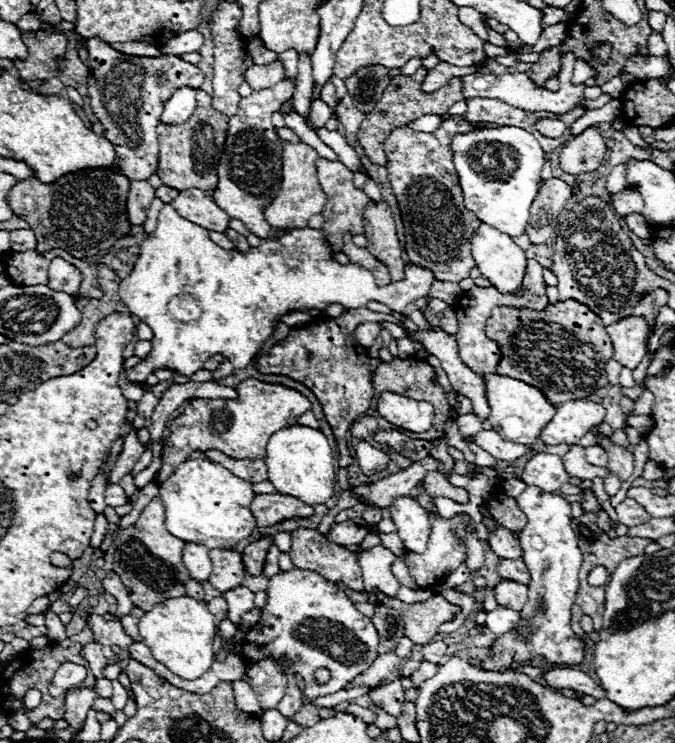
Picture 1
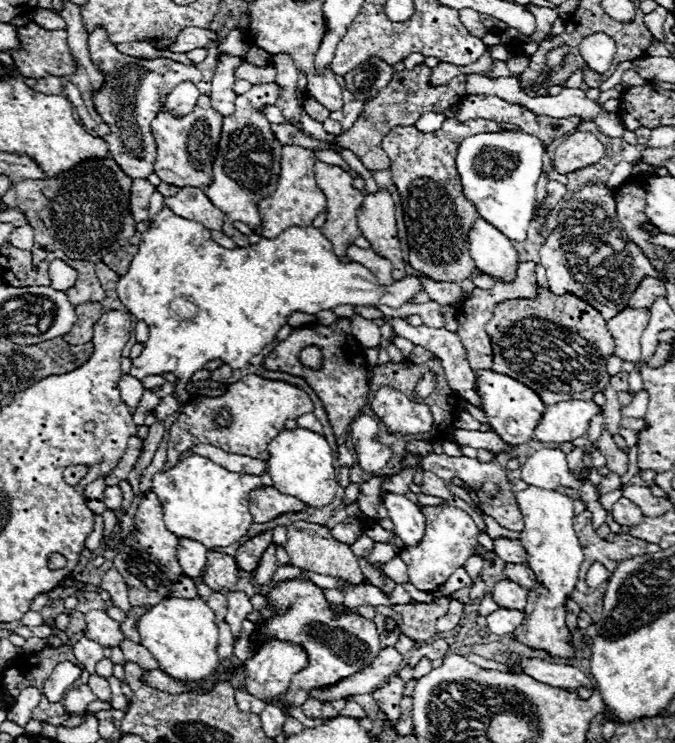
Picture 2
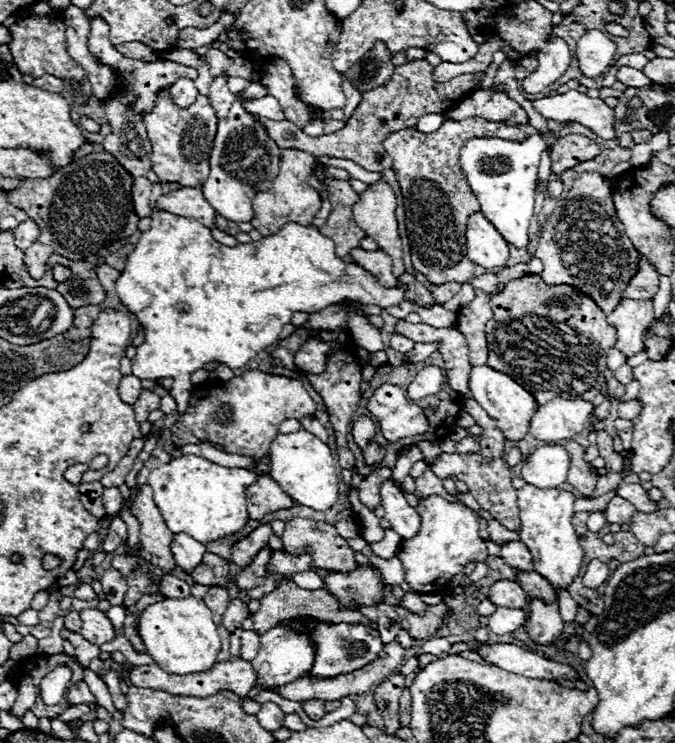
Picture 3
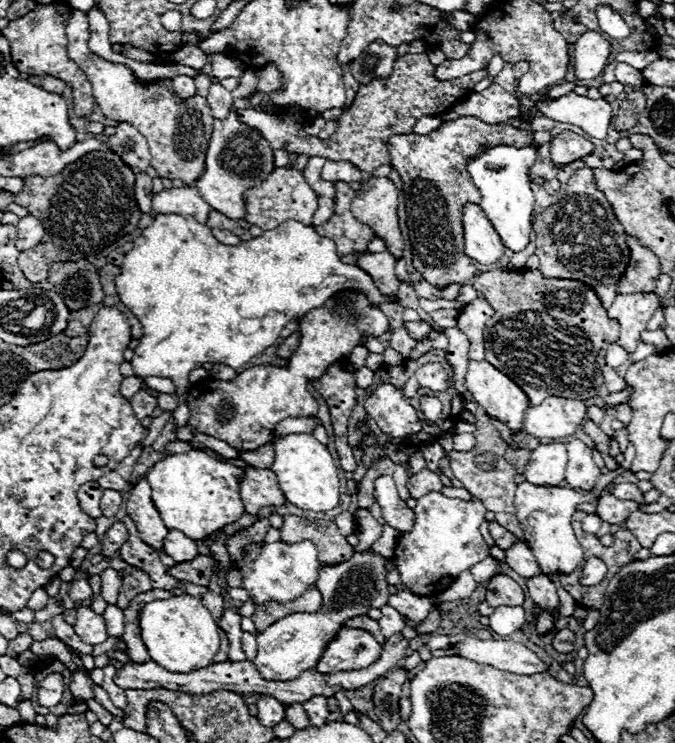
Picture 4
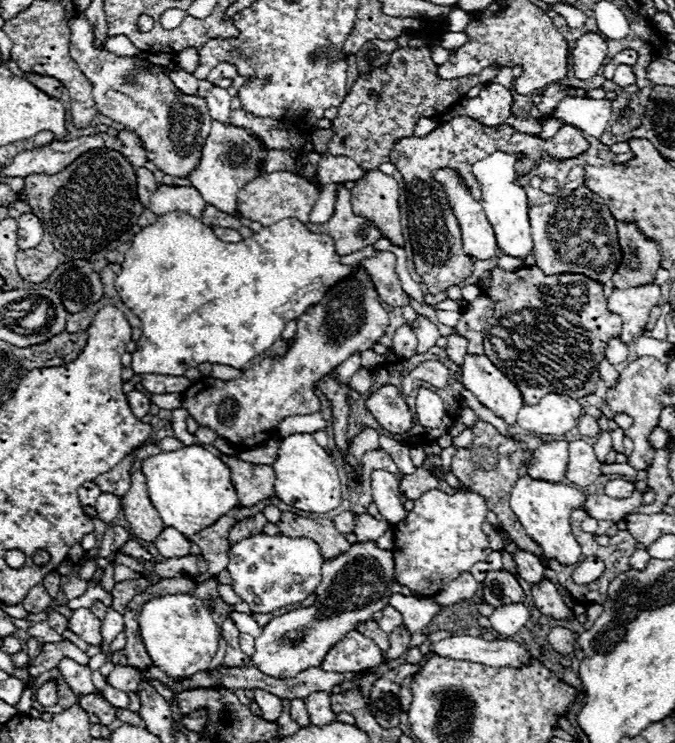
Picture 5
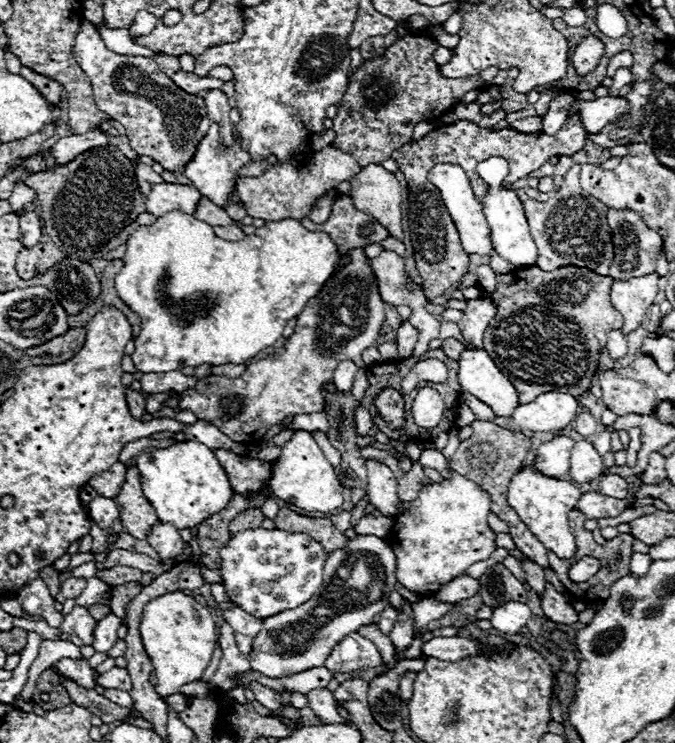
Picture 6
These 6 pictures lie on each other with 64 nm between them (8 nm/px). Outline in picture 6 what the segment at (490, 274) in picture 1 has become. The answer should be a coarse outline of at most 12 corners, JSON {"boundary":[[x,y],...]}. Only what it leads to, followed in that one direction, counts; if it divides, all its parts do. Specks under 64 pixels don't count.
{"boundary":[[436,164],[428,180],[438,186],[462,248],[492,256],[490,226],[456,164]]}

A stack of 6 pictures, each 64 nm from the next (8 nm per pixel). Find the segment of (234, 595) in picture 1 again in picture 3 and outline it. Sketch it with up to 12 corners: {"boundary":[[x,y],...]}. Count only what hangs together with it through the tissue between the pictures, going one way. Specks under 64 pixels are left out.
{"boundary":[[234,598],[222,618],[230,632],[230,652],[240,656],[242,620],[248,604]]}

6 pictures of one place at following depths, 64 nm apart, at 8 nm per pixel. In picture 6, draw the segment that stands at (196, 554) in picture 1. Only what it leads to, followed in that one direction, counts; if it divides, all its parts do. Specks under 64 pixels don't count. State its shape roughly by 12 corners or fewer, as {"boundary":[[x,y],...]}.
{"boundary":[[158,522],[146,540],[160,562],[182,554],[188,544],[180,532]]}

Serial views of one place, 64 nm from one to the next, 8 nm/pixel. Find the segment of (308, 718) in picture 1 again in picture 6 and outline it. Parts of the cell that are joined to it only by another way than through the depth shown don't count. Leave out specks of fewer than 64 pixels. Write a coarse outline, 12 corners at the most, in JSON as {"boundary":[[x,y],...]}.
{"boundary":[[328,688],[308,692],[308,708],[322,724],[348,724]]}

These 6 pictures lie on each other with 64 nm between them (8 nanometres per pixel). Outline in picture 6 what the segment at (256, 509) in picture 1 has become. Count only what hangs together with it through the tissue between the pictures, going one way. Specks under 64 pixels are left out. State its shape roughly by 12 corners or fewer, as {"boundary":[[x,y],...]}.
{"boundary":[[214,450],[234,492],[260,494],[272,480],[268,462]]}

